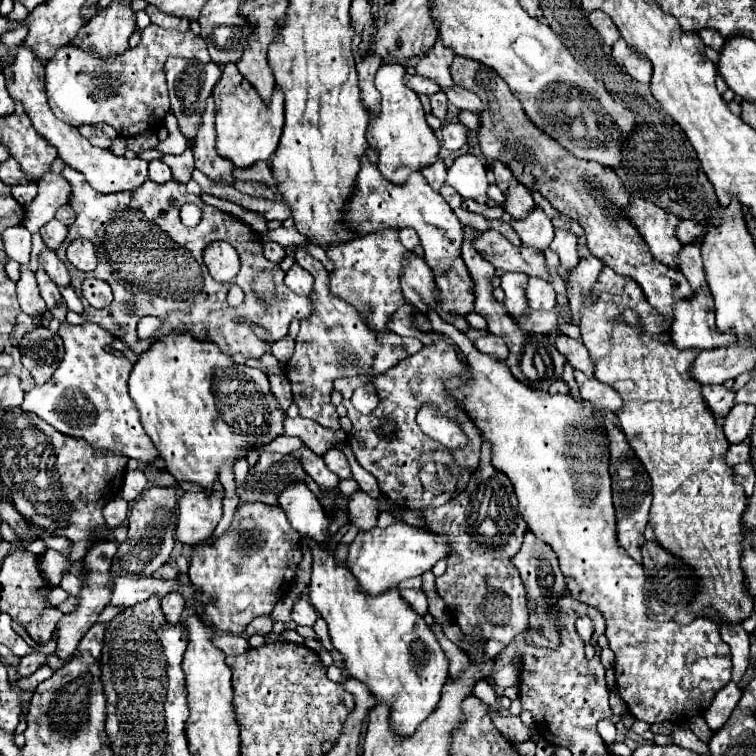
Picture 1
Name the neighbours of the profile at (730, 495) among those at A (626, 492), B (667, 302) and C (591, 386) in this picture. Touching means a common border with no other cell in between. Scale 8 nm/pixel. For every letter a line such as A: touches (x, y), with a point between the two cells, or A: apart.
A: touches (643, 466)
B: touches (641, 290)
C: touches (611, 388)

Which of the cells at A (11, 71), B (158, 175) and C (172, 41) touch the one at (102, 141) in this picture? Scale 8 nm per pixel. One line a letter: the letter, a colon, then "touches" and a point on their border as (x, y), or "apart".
A: touches (89, 141)
B: apart
C: touches (101, 123)

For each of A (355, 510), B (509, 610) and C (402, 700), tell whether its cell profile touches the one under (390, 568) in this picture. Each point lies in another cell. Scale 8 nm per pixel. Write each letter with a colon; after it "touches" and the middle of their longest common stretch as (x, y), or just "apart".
A: touches (368, 529)
B: touches (441, 536)
C: touches (363, 590)

